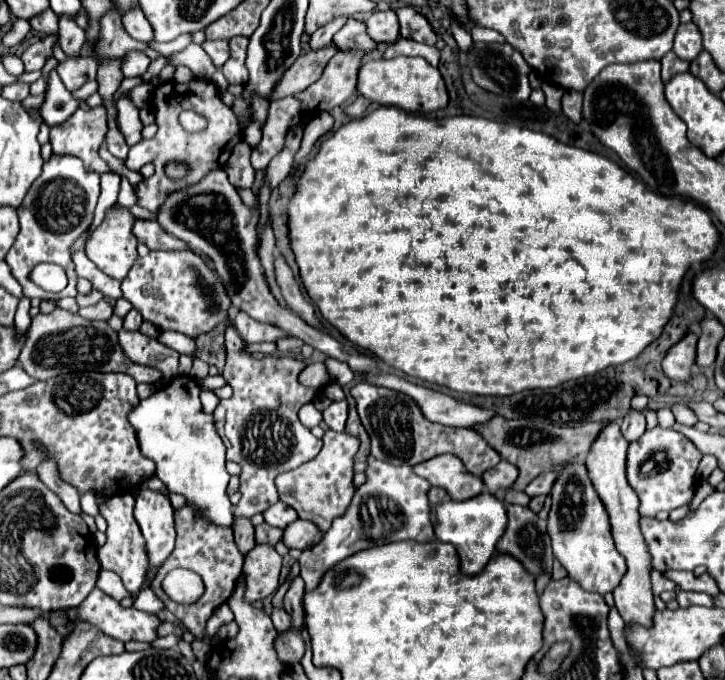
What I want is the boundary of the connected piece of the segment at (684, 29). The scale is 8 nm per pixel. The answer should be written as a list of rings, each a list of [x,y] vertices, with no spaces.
[[[694,22],[680,24],[674,38],[674,52],[678,54],[678,58],[690,62],[700,54],[700,50],[702,50],[702,36],[698,26]]]

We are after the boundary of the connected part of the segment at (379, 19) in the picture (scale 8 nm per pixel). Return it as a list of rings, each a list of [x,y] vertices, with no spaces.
[[[386,10],[386,12],[374,12],[368,22],[368,36],[372,36],[374,42],[386,42],[392,44],[400,38],[400,28],[398,28],[398,18],[394,14],[394,10]]]

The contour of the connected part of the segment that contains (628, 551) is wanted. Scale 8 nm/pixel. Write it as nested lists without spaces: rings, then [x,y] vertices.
[[[610,422],[600,432],[596,442],[592,444],[592,450],[588,452],[588,458],[586,458],[586,468],[588,468],[588,476],[592,480],[592,486],[596,488],[600,500],[604,502],[604,506],[608,510],[616,548],[620,550],[620,554],[626,558],[626,564],[628,564],[628,572],[624,574],[620,588],[614,590],[616,608],[626,624],[652,626],[652,616],[656,614],[652,586],[650,586],[652,556],[648,556],[648,544],[644,544],[644,536],[640,532],[640,512],[638,512],[640,500],[638,500],[636,492],[632,492],[632,486],[628,484],[628,480],[624,476],[626,450],[628,450],[628,442],[620,434],[620,426],[616,422]]]

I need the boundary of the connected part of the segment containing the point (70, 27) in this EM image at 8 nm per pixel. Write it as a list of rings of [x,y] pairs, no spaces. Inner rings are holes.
[[[62,16],[60,18],[60,48],[64,50],[66,46],[66,56],[68,58],[80,58],[76,56],[76,52],[80,52],[80,48],[84,46],[84,30],[78,28],[74,24],[74,16]]]

